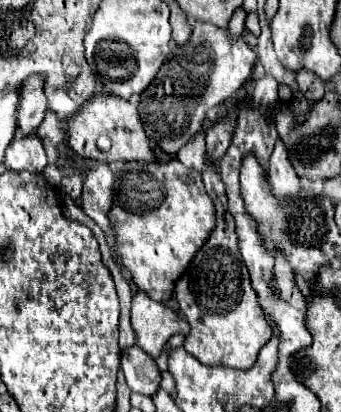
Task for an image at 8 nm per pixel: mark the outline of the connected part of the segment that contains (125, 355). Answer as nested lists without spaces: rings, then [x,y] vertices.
[[[132,346],[124,348],[120,356],[120,366],[126,376],[126,382],[132,392],[140,392],[152,396],[160,386],[160,370],[142,348]]]

